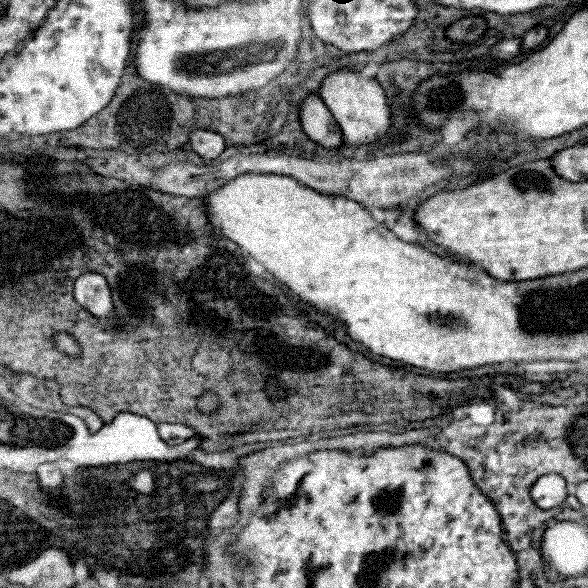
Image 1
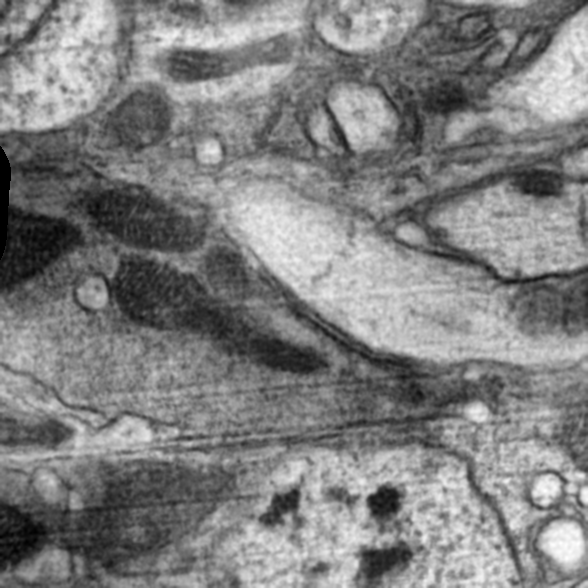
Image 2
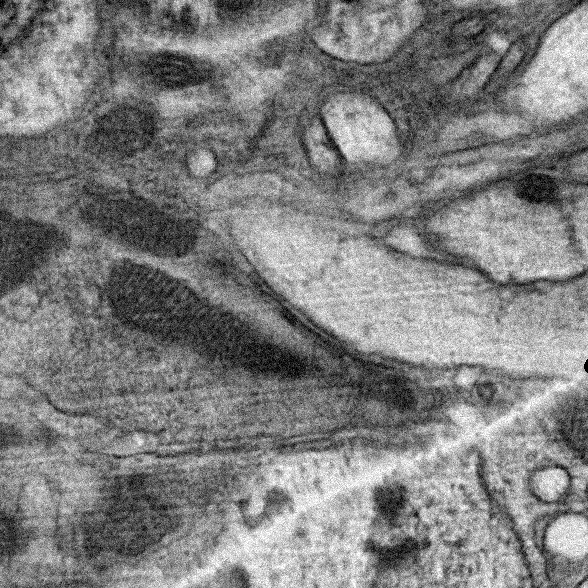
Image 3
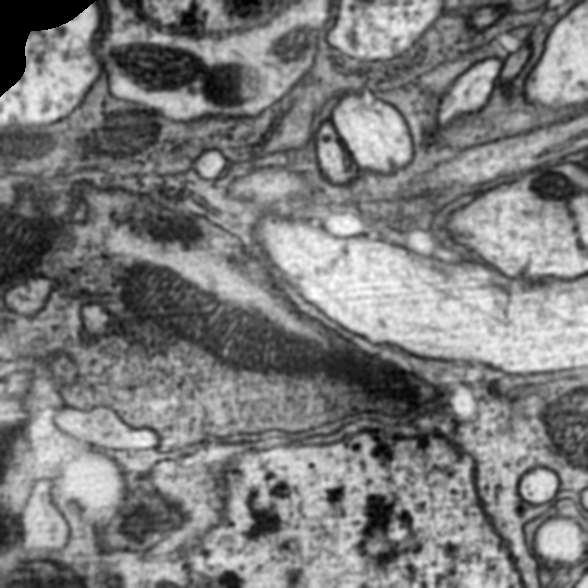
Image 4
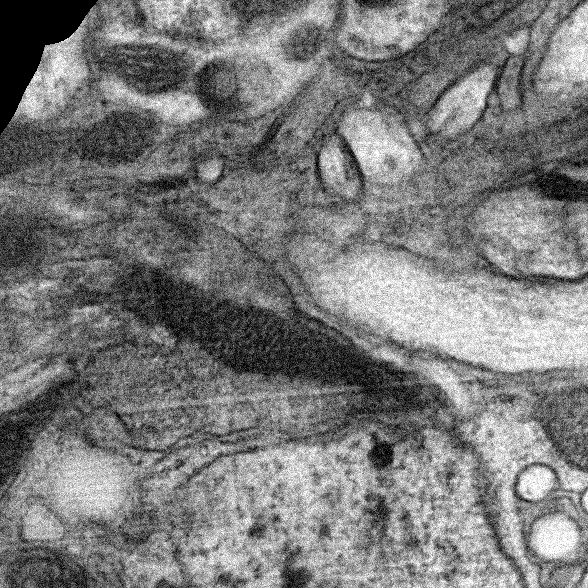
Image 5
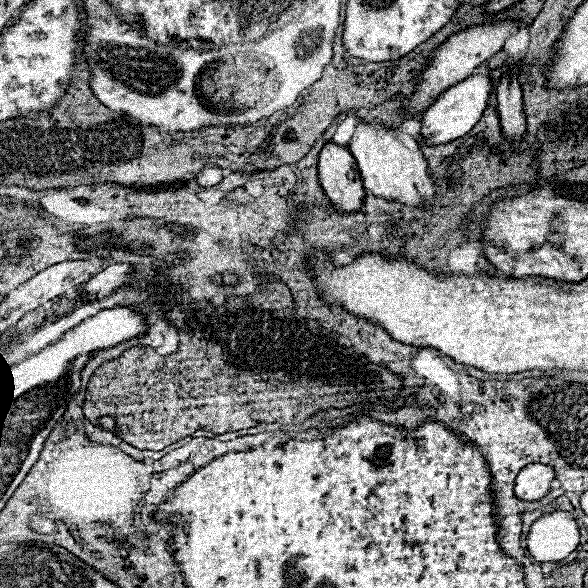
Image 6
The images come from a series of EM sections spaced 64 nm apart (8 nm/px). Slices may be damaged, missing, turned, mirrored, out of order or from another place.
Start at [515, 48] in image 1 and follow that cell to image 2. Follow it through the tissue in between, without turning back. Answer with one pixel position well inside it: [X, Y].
[497, 57]

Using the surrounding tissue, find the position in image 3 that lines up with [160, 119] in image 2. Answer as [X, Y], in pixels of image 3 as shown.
[152, 123]

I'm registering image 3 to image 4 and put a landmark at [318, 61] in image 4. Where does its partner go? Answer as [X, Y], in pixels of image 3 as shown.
[310, 65]

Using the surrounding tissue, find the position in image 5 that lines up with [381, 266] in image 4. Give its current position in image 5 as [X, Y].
[381, 266]

